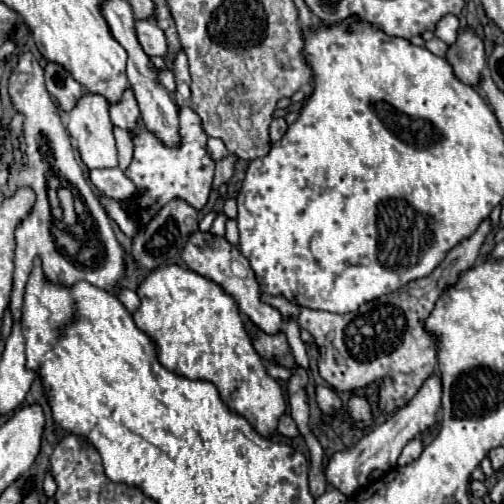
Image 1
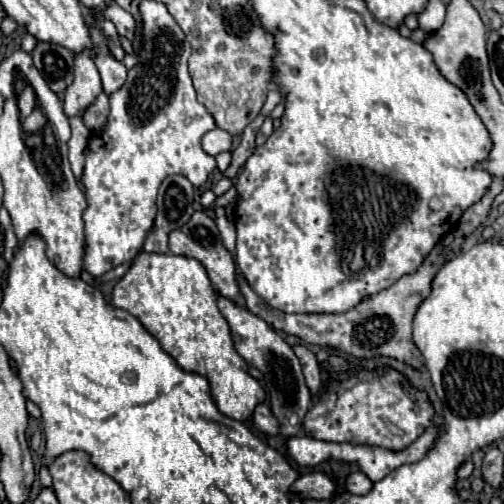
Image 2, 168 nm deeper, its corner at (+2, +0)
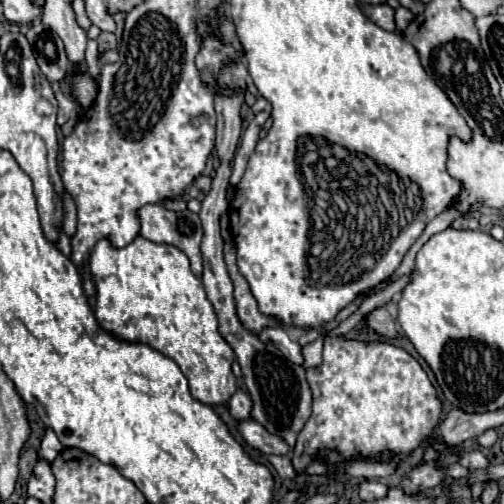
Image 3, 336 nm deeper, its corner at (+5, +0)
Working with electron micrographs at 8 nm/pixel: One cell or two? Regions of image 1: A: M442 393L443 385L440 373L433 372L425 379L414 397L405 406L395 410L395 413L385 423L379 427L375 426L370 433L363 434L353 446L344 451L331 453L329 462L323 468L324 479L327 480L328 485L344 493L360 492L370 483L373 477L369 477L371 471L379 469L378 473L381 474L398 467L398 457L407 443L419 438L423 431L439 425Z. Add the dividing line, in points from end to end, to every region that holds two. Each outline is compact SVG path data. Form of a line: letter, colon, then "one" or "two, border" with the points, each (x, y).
A: one

